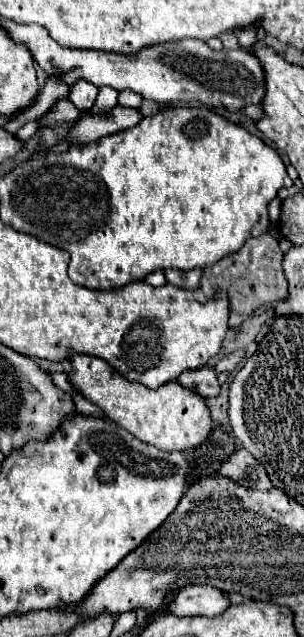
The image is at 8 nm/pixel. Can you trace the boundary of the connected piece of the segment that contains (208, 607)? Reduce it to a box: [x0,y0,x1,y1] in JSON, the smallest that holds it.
[163,585,231,617]

